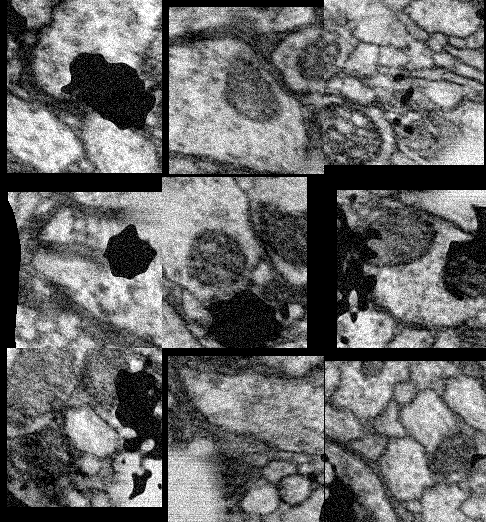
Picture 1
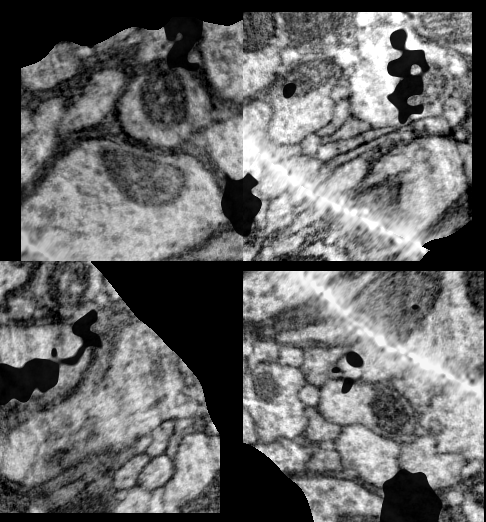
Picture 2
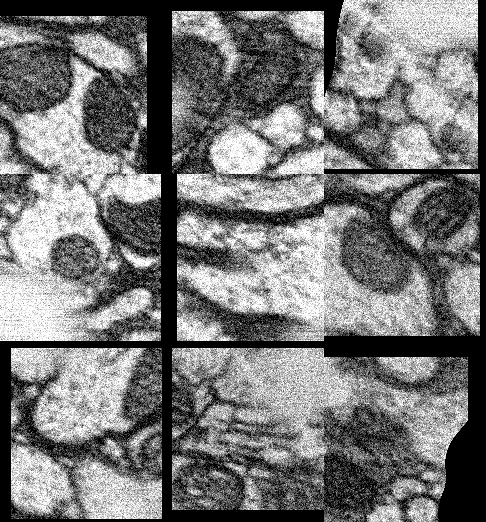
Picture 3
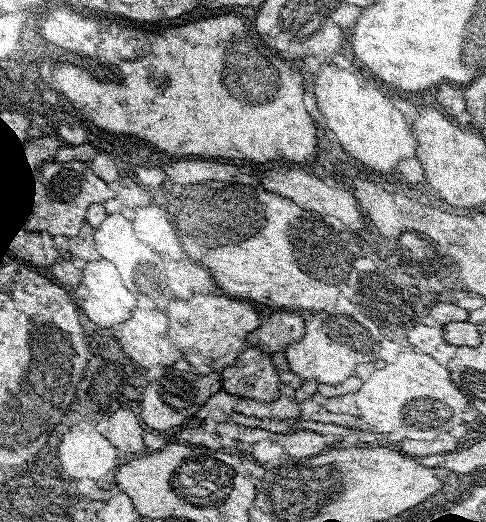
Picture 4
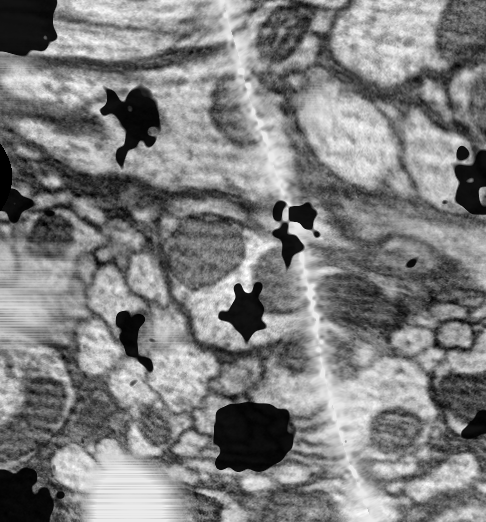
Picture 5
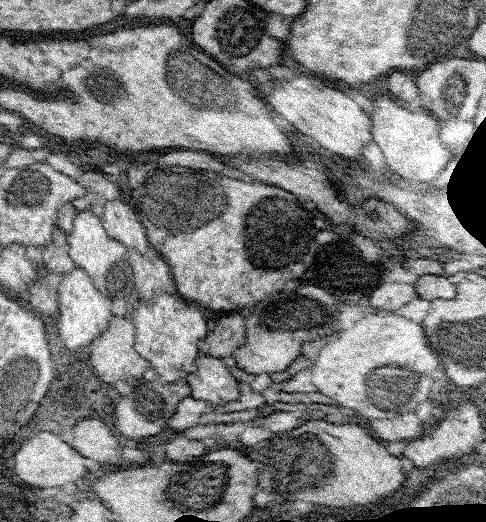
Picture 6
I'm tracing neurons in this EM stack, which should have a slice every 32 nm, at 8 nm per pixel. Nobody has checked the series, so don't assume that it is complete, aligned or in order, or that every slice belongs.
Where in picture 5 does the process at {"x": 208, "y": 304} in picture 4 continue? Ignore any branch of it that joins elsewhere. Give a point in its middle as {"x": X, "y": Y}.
{"x": 181, "y": 373}

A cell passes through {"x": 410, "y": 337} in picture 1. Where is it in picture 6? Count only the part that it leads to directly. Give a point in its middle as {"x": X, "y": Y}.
{"x": 230, "y": 334}

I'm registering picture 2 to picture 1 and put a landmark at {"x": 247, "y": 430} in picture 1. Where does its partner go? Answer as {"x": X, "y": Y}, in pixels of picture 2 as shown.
{"x": 66, "y": 472}

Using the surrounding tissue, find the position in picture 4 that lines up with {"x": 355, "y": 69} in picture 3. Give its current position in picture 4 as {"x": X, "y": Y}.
{"x": 46, "y": 210}

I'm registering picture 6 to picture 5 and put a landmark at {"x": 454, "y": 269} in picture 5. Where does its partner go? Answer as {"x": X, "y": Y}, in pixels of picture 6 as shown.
{"x": 416, "y": 229}

